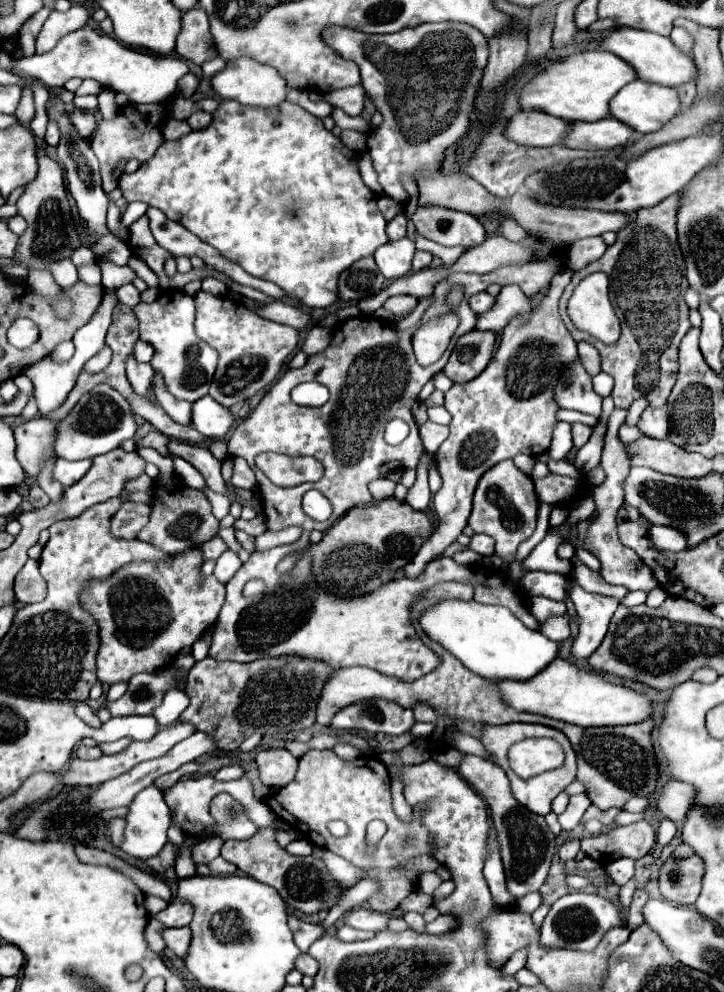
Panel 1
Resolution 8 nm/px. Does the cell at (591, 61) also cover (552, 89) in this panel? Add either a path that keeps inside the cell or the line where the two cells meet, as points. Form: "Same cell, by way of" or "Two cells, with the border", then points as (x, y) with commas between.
Same cell, by way of (573, 75)

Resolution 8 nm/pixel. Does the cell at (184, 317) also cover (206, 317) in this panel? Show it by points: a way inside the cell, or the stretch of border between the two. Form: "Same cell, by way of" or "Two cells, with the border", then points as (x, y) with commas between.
Two cells, with the border (193, 297), (196, 304), (195, 334), (209, 344), (218, 354), (217, 369), (215, 370), (208, 395)

